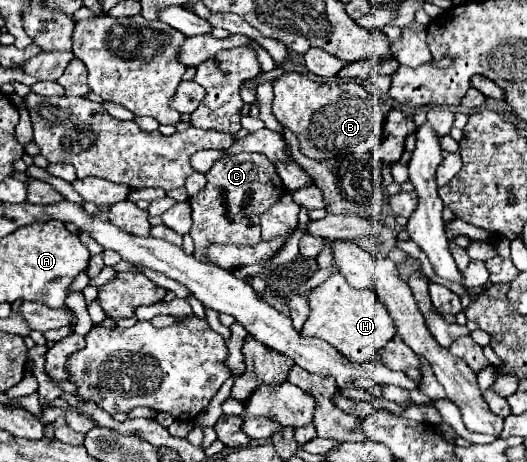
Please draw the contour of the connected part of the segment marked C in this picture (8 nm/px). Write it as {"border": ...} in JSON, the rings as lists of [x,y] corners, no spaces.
{"border":[[[240,152],[228,154],[214,162],[214,166],[206,172],[206,186],[198,196],[190,196],[188,204],[192,206],[194,226],[190,236],[196,244],[196,254],[200,262],[204,260],[204,248],[212,244],[240,244],[252,246],[260,242],[260,216],[266,212],[282,194],[286,194],[284,184],[280,184],[280,176],[276,176],[276,168],[264,154]]]}

